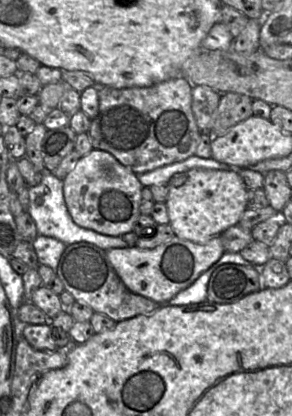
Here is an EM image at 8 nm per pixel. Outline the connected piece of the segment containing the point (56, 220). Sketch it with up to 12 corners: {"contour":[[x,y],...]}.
{"contour":[[42,172],[29,187],[38,235],[66,246],[86,242],[101,249],[126,248],[120,236],[77,225],[63,195],[63,180]]}

